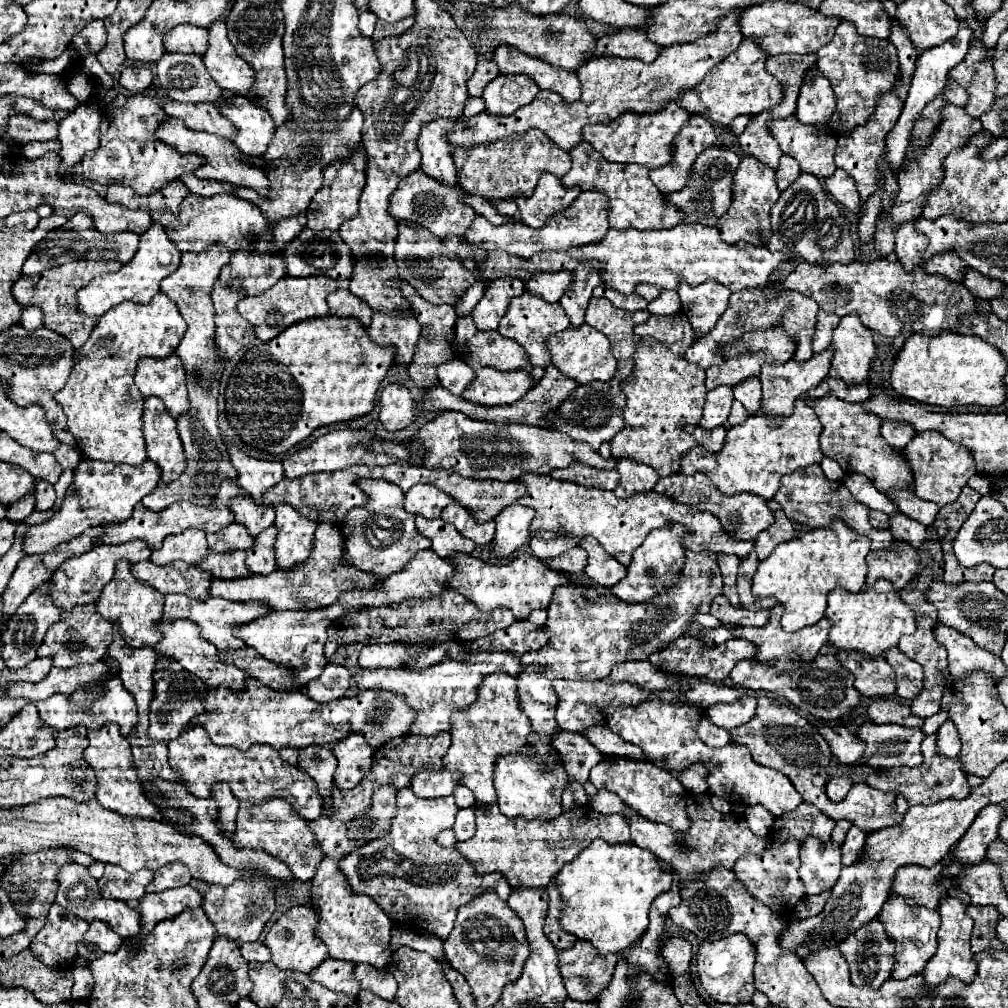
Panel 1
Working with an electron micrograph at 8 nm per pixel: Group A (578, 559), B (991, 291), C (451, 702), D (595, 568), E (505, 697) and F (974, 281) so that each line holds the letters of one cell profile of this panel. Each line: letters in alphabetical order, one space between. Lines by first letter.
A
B F
C
D
E

